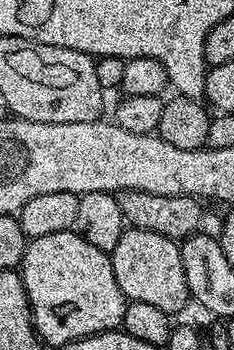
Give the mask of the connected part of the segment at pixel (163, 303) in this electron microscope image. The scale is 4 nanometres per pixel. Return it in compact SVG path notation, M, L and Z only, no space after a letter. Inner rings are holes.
M126 227L123 238L119 238L119 246L115 246L111 254L111 259L115 270L115 282L119 282L119 290L125 296L126 301L147 302L170 314L176 314L185 303L190 303L187 274L183 274L183 258L178 241L167 238L163 234L155 234L151 230Z

